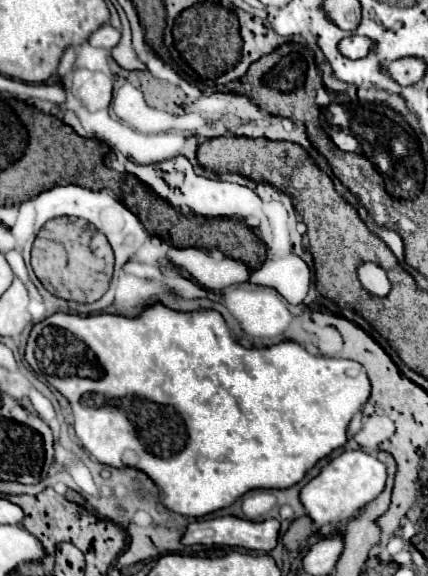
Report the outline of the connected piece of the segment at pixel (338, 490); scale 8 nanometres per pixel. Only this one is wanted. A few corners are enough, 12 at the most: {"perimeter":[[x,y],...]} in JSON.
{"perimeter":[[345,450],[301,490],[325,526],[349,520],[385,486],[381,460]]}

